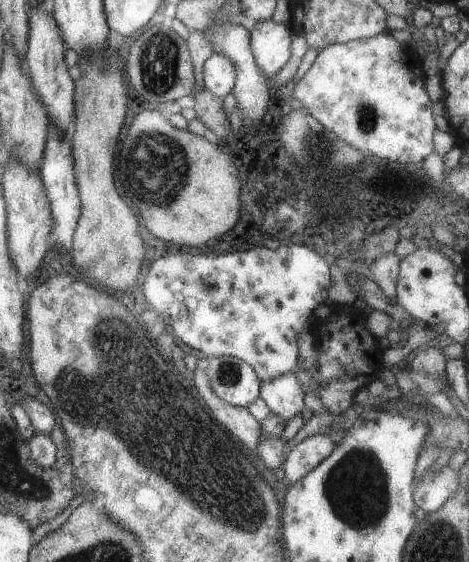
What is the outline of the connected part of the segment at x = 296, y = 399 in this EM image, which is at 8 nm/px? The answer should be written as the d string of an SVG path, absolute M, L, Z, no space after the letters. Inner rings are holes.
M288 371L270 381L262 381L259 397L264 399L270 411L284 421L302 413L305 403L305 392L302 383L298 383L296 371Z

